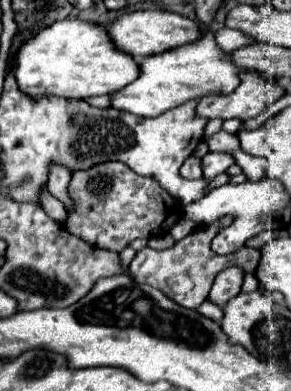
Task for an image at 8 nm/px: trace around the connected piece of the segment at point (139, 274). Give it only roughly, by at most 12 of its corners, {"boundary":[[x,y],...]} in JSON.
{"boundary":[[233,223],[197,227],[171,249],[137,251],[129,273],[181,307],[197,309],[221,269],[253,273],[259,249],[215,255]]}

